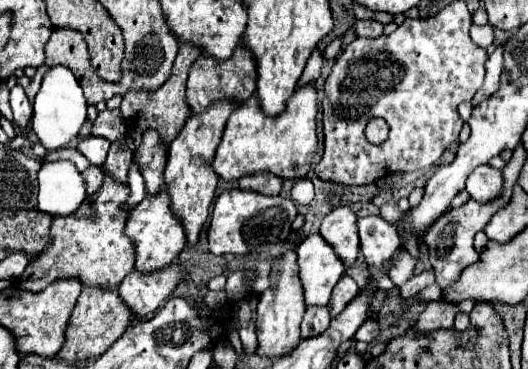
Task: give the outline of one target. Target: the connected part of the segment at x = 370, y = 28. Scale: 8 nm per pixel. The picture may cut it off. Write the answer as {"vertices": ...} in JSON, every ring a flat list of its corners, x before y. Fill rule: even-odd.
{"vertices":[[356,20,354,22,354,30,358,36,364,36,364,38,378,38,382,36,382,24,378,20]]}

